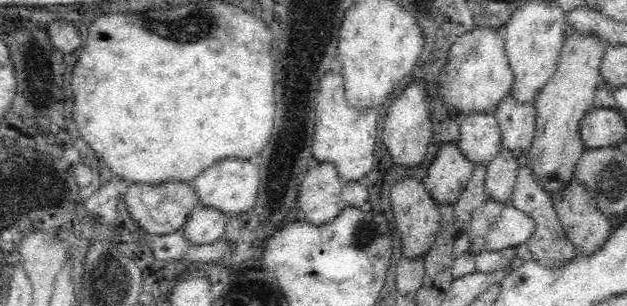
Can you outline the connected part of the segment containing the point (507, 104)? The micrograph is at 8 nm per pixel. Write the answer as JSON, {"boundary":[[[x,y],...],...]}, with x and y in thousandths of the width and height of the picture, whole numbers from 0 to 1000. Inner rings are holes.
{"boundary":[[[813,301],[789,359],[789,389],[799,428],[801,480],[825,513],[844,493],[852,458],[853,337],[850,327],[839,340],[825,340]]]}

